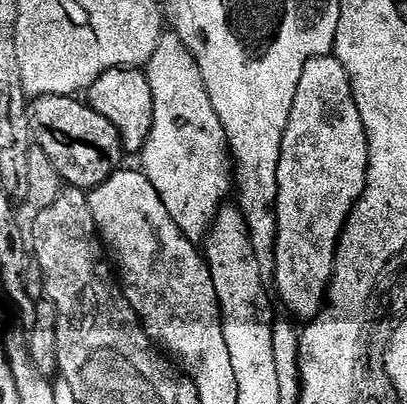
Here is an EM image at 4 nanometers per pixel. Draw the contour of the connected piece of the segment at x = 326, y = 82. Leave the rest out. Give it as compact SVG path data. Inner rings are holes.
M327 56L324 58L313 58L304 64L304 72L300 72L300 84L296 88L296 100L292 100L292 112L288 116L288 128L284 132L284 140L280 148L280 164L278 165L278 195L274 205L274 219L276 220L276 240L274 241L274 282L272 278L272 290L282 301L282 306L287 310L289 317L294 320L313 320L321 312L324 303L328 298L330 288L330 277L334 275L334 261L338 251L338 241L342 238L342 229L346 227L346 221L354 211L354 205L360 200L360 196L366 187L366 177L368 176L368 160L370 159L370 145L366 139L366 129L360 120L360 108L354 99L354 93L350 87L348 76L344 68L338 63L337 57Z

